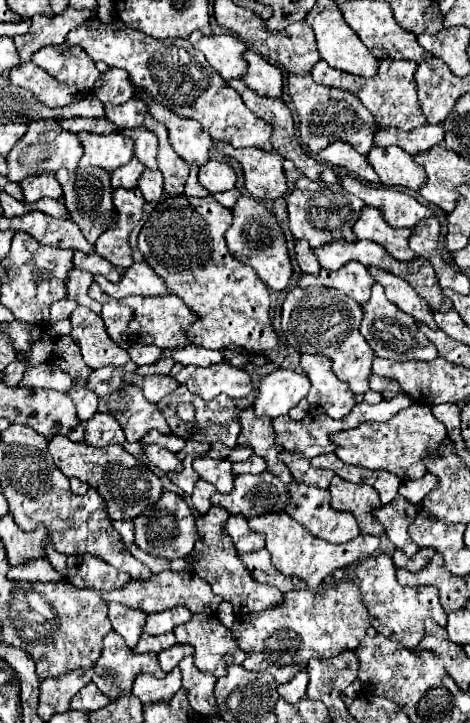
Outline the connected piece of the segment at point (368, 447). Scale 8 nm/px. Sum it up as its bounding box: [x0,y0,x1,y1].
[330,404,446,480]

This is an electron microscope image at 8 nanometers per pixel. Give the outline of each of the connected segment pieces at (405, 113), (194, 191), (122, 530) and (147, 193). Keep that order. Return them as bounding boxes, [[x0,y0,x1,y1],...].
[[312,60,426,130],[184,166,210,196],[114,520,136,550],[138,168,164,202]]

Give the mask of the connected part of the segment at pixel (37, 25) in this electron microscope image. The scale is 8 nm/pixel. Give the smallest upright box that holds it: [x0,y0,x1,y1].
[16,8,92,62]

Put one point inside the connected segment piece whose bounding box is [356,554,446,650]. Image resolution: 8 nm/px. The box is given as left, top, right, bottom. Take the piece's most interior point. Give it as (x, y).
(398, 612)

